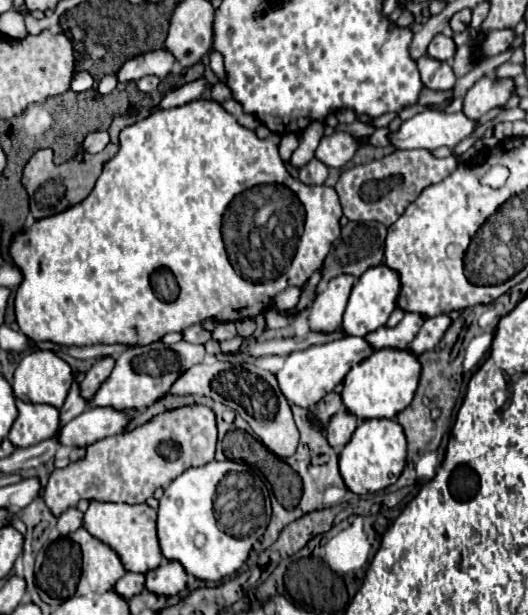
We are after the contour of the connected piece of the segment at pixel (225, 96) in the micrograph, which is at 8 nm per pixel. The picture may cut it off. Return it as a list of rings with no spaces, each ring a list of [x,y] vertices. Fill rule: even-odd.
[[[220,81],[211,86],[211,98],[219,103],[223,103],[231,99],[230,89],[224,82]]]

